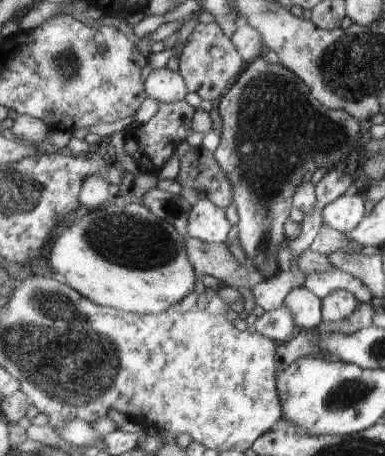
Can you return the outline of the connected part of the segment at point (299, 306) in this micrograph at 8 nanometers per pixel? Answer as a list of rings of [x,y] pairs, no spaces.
[[[306,285],[291,290],[286,297],[286,304],[294,312],[297,323],[303,330],[315,330],[326,320],[324,299]]]

